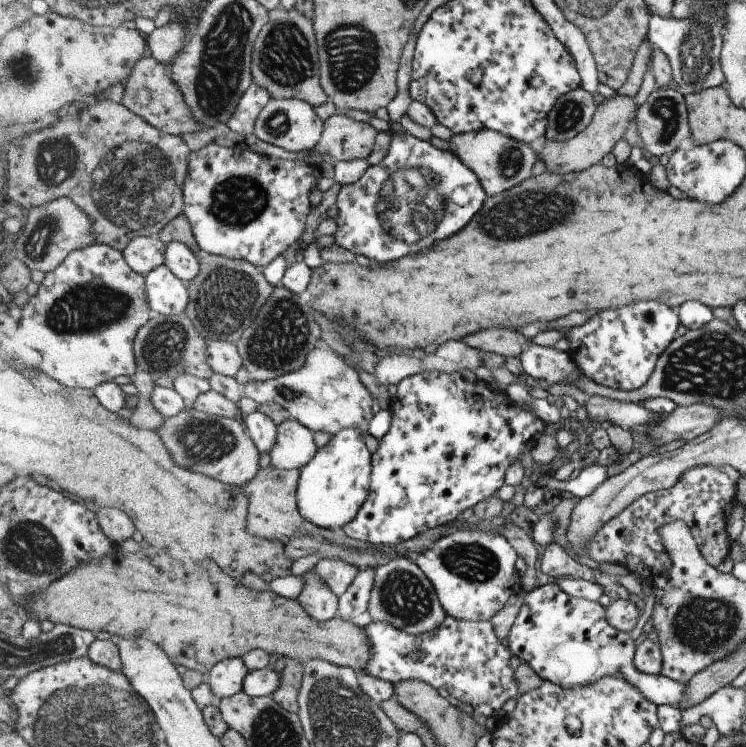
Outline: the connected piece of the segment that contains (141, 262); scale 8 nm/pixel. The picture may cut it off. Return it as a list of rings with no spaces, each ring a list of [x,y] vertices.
[[[139,236],[127,245],[125,258],[133,270],[147,276],[152,270],[166,264],[166,243],[159,236]]]

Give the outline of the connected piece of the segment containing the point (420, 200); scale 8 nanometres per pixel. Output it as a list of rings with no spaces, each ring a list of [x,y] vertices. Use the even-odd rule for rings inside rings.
[[[403,132],[400,136],[393,135],[389,154],[385,160],[382,160],[379,164],[371,165],[367,169],[367,172],[365,172],[357,182],[349,184],[349,186],[341,187],[335,202],[338,214],[334,219],[337,228],[336,233],[333,236],[335,237],[335,242],[339,243],[348,251],[354,252],[356,255],[361,254],[367,257],[372,263],[387,264],[388,262],[403,258],[404,256],[413,255],[424,251],[425,249],[430,249],[437,240],[451,238],[453,234],[457,234],[459,230],[463,230],[463,228],[477,216],[477,212],[483,208],[483,204],[485,204],[488,197],[489,196],[483,188],[479,177],[471,170],[471,167],[468,167],[453,151],[435,148],[433,143],[431,144],[431,142],[419,140],[415,138],[415,136]]]

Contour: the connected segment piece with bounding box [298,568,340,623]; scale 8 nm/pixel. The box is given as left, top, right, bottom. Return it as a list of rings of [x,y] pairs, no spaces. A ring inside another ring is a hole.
[[[315,568],[304,574],[305,586],[299,602],[302,607],[320,623],[339,614],[340,597],[332,592],[330,586],[315,572]]]

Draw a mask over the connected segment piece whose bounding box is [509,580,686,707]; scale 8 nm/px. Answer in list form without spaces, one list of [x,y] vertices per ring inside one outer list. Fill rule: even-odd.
[[[557,580],[534,588],[526,596],[509,636],[512,653],[527,663],[544,681],[566,689],[588,687],[603,677],[626,679],[651,702],[678,706],[686,700],[686,685],[661,674],[643,673],[635,666],[635,640],[611,626],[607,609],[597,601],[567,594]]]

